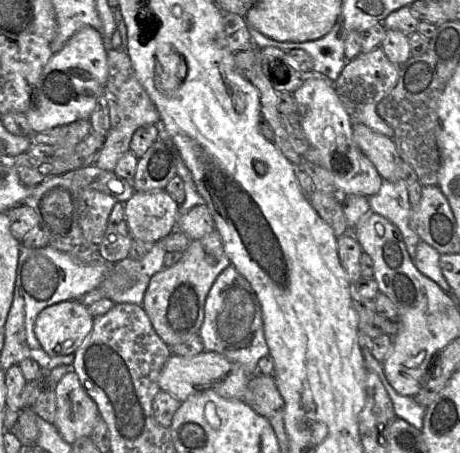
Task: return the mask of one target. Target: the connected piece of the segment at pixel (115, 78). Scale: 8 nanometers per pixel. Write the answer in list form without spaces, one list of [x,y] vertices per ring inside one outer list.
[[[124,50],[107,51],[108,79],[105,88],[109,106],[110,129],[94,165],[114,171],[119,159],[130,150],[130,142],[136,129],[142,125],[155,125],[160,120],[158,110],[146,90],[138,81],[131,59]]]

